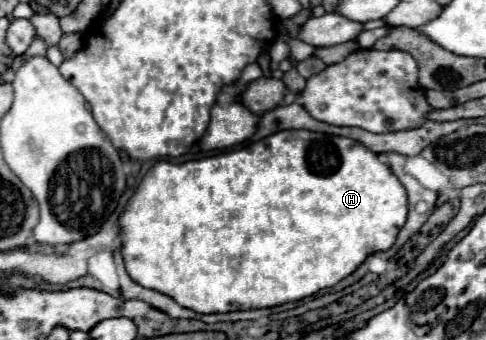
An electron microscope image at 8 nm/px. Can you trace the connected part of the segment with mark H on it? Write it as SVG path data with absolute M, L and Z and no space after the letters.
M280 130L276 134L270 134L268 138L250 142L248 146L234 152L224 152L202 160L190 160L184 164L172 164L168 160L156 162L142 178L134 196L128 200L124 212L120 212L118 216L118 228L122 238L120 252L124 258L124 266L136 284L168 294L170 298L180 302L180 306L196 310L200 314L270 308L286 302L298 302L316 294L322 288L330 288L348 274L352 274L366 260L368 254L388 250L396 242L396 234L400 232L400 226L404 226L406 214L408 200L400 180L384 162L378 160L374 152L364 150L364 146L360 146L356 140L318 134L310 130Z

